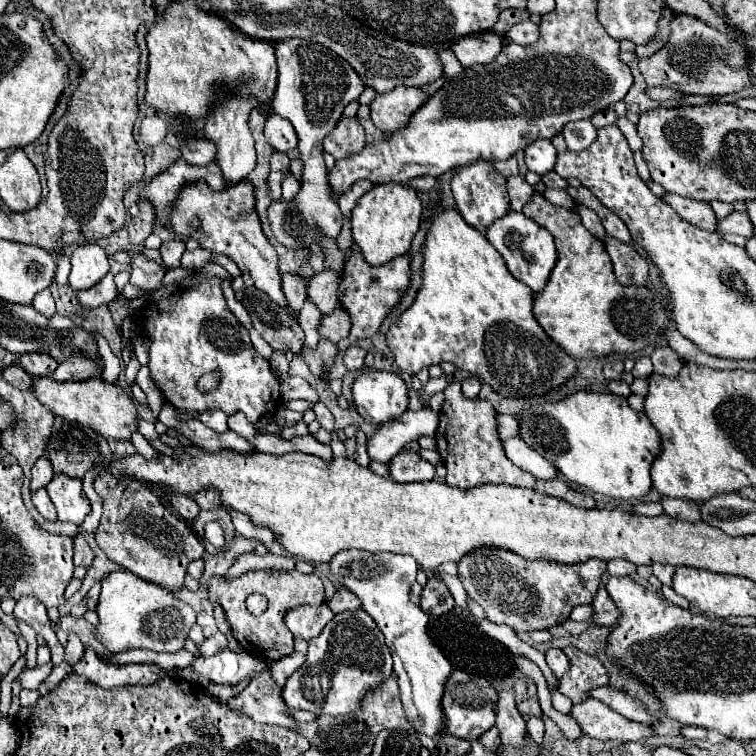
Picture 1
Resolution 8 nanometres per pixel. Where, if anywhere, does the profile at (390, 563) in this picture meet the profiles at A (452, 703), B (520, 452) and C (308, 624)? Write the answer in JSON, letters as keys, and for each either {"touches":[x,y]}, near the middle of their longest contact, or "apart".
{"A":{"touches":[442,697]},"B":"apart","C":"apart"}

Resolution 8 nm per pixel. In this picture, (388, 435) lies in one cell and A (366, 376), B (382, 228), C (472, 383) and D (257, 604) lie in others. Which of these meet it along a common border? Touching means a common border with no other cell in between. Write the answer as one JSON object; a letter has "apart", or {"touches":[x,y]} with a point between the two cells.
{"A":{"touches":[391,418]},"B":"apart","C":"apart","D":"apart"}

